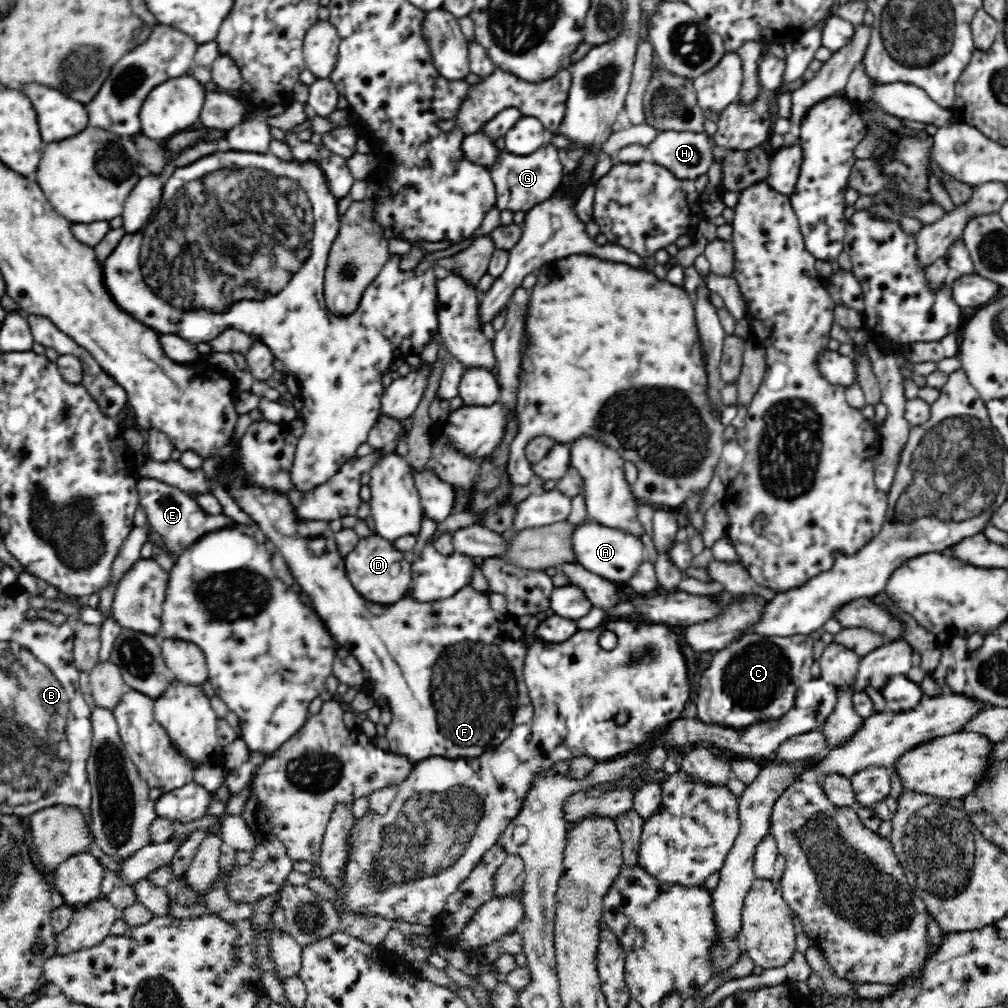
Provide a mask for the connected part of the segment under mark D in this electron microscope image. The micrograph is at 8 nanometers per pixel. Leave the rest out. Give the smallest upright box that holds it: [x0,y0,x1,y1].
[344,531,412,605]

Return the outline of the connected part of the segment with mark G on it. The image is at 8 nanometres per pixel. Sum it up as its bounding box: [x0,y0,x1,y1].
[488,142,564,213]

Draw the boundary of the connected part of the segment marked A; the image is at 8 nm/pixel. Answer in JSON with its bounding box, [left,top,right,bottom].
[572,521,647,586]

